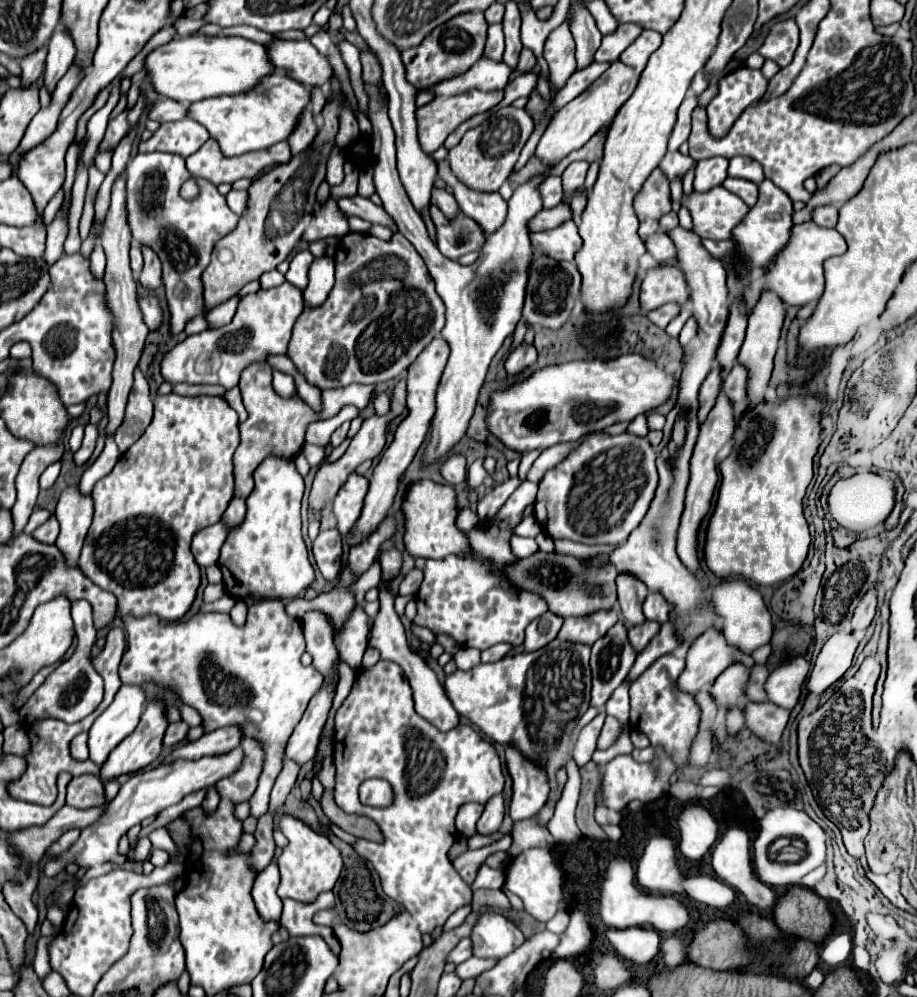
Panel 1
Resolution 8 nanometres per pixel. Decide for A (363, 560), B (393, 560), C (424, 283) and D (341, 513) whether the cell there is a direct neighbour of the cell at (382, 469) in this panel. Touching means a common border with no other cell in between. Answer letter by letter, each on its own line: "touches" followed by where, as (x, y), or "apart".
A: touches (370, 533)
B: apart
C: touches (421, 352)
D: touches (361, 509)

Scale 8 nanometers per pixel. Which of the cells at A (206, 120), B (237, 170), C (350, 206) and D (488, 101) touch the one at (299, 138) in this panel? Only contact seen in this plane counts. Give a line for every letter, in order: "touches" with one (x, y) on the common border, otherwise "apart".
A: touches (296, 123)
B: touches (289, 148)
C: apart
D: apart

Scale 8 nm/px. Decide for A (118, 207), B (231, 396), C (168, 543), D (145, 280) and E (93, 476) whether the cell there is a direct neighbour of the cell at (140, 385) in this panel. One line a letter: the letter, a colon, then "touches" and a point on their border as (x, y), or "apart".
A: touches (126, 400)
B: apart
C: touches (145, 428)
D: apart
E: touches (116, 444)

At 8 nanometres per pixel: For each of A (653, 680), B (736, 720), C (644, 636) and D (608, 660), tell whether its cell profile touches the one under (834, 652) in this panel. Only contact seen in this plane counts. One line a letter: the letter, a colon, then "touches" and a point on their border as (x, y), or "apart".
A: apart
B: apart
C: apart
D: apart

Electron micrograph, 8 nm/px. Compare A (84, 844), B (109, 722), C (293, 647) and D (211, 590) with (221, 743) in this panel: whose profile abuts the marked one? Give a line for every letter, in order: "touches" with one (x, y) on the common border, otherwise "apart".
A: touches (200, 757)
B: apart
C: touches (224, 727)
D: apart

